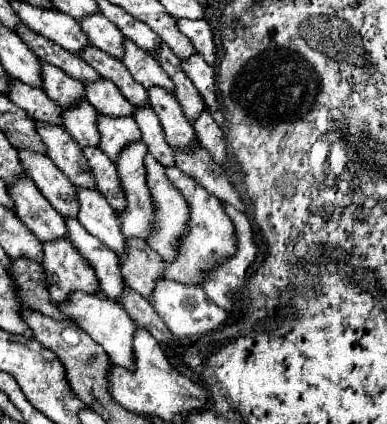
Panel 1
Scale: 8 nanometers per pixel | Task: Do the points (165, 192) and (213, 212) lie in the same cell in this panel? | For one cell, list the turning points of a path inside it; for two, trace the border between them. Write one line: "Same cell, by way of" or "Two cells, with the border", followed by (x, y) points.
Two cells, with the border (164, 166), (167, 179), (175, 186), (175, 189), (179, 190), (180, 196), (183, 196), (188, 205), (188, 223), (185, 226), (185, 230)

